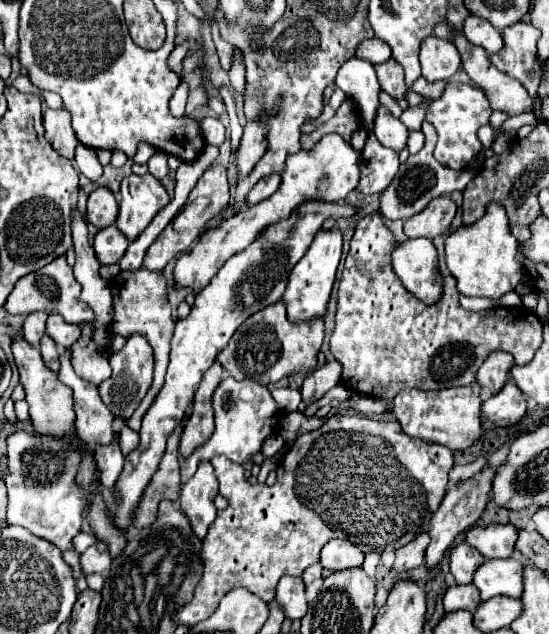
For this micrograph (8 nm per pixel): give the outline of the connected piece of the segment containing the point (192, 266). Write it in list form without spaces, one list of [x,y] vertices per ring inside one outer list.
[[[337,134],[323,136],[311,150],[301,150],[289,156],[285,166],[287,168],[283,172],[283,182],[273,198],[267,198],[265,202],[241,210],[239,214],[223,220],[217,228],[205,230],[191,254],[185,254],[177,260],[173,274],[179,286],[191,286],[195,290],[205,288],[205,284],[209,284],[209,280],[217,274],[217,268],[221,268],[221,264],[225,264],[225,260],[233,256],[233,252],[239,252],[241,248],[249,246],[257,238],[257,232],[261,228],[281,218],[287,218],[293,208],[297,208],[297,204],[303,204],[305,200],[343,200],[359,184],[359,152],[349,142],[341,140],[341,136]]]

